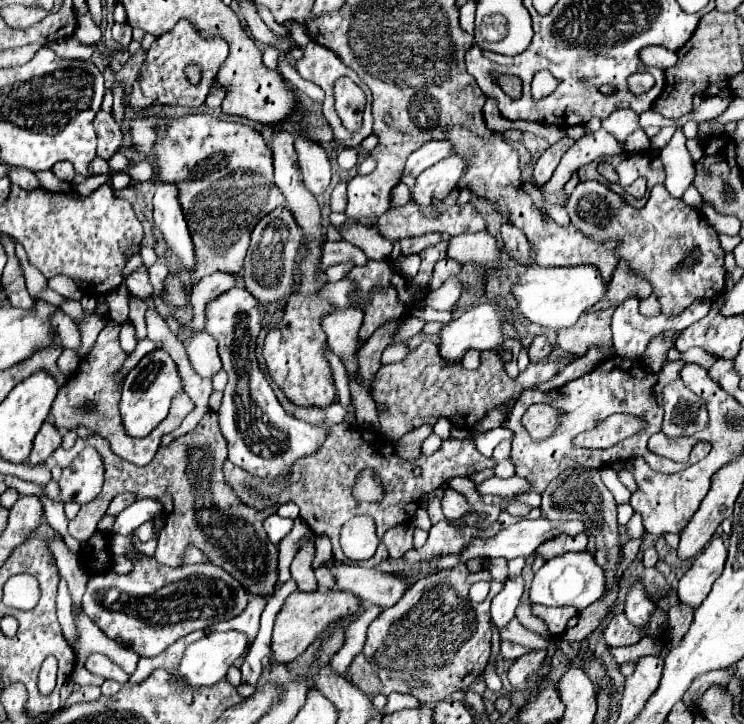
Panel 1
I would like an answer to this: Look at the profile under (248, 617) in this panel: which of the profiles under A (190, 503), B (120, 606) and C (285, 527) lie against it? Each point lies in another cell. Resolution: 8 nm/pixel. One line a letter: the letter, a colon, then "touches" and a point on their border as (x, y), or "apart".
A: touches (259, 595)
B: touches (221, 621)
C: apart

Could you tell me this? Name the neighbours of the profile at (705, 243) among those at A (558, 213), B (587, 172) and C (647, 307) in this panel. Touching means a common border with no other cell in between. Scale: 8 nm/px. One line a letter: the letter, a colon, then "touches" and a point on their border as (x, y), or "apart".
A: touches (567, 212)
B: touches (594, 179)
C: touches (658, 301)

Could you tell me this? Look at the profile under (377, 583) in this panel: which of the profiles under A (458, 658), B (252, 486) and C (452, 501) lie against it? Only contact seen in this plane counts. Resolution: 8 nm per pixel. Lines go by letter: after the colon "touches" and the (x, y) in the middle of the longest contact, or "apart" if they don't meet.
A: touches (399, 599)
B: touches (342, 561)
C: apart

